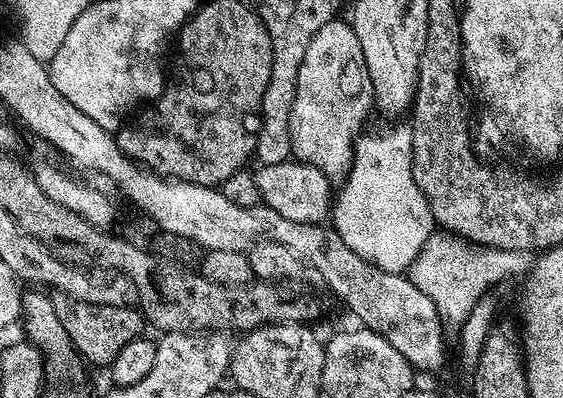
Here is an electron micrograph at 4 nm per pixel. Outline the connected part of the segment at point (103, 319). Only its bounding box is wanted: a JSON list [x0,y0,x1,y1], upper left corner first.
[50,292,144,365]

